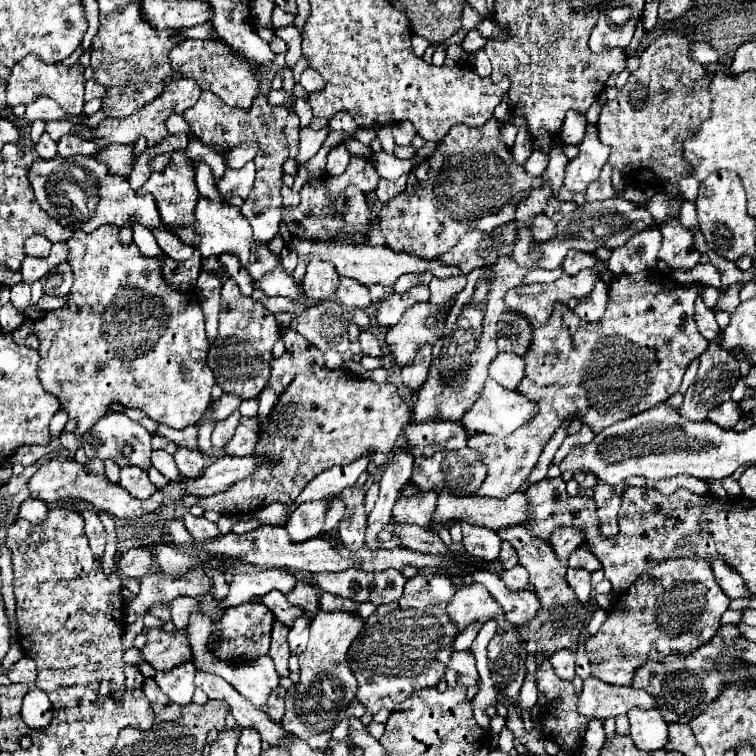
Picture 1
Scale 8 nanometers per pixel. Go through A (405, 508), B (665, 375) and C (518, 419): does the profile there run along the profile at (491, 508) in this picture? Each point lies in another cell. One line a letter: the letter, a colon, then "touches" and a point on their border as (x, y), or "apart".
A: touches (435, 510)
B: touches (495, 497)
C: apart

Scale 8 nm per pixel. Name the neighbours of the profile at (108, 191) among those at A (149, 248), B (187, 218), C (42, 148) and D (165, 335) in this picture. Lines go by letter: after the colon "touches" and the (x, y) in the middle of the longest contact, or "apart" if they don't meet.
A: touches (140, 223)
B: touches (154, 204)
C: touches (45, 159)
D: touches (96, 227)

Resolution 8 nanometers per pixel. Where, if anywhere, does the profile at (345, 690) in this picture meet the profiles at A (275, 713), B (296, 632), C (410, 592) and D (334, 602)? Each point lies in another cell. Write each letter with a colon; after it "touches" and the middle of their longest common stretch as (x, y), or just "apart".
A: touches (284, 706)
B: touches (308, 638)
C: touches (349, 666)
D: touches (337, 610)

